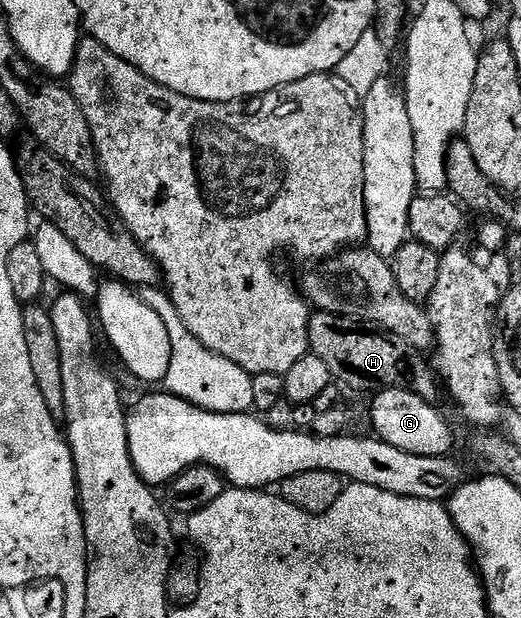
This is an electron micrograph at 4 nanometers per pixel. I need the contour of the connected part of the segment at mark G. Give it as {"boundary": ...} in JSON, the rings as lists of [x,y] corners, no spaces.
{"boundary":[[[408,388],[379,391],[370,403],[370,423],[374,426],[373,434],[383,439],[388,445],[396,445],[396,449],[404,449],[404,453],[412,453],[416,457],[449,456],[454,447],[454,431],[446,424],[435,404],[424,401]]]}

